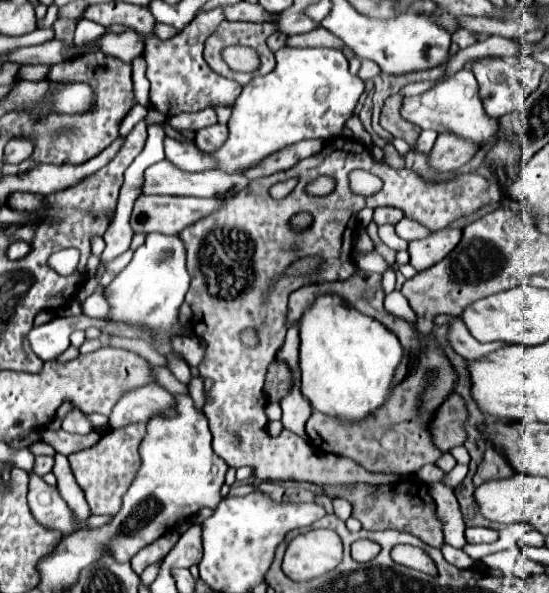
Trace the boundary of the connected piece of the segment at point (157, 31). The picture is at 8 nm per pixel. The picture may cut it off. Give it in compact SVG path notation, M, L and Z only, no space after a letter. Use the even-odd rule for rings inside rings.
M155 24L155 28L153 28L153 36L161 38L161 40L169 40L175 34L179 34L179 30L173 28L173 26L169 26L169 24Z

